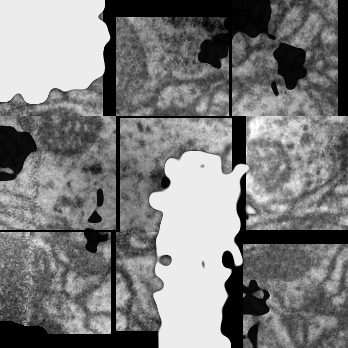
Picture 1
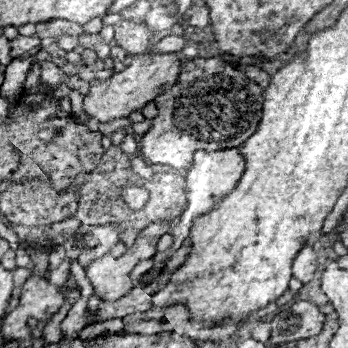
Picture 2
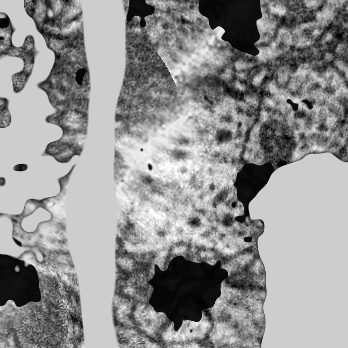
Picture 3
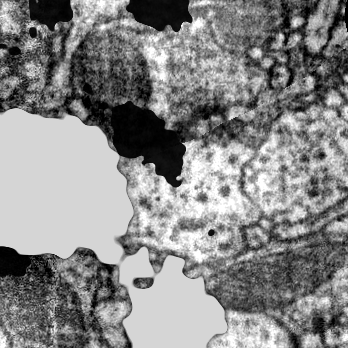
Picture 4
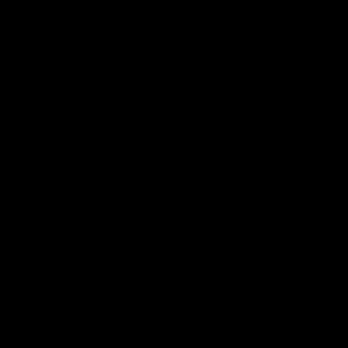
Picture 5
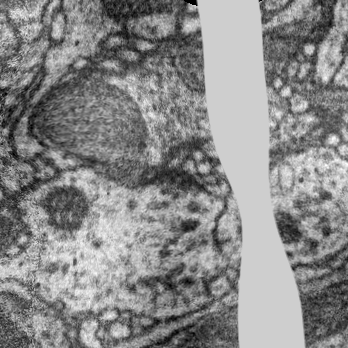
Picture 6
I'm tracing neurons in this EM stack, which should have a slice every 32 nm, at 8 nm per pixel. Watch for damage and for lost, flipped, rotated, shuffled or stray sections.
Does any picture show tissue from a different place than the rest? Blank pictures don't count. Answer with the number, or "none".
2

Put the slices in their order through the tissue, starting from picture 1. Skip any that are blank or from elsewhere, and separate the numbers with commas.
1, 3, 6, 4

